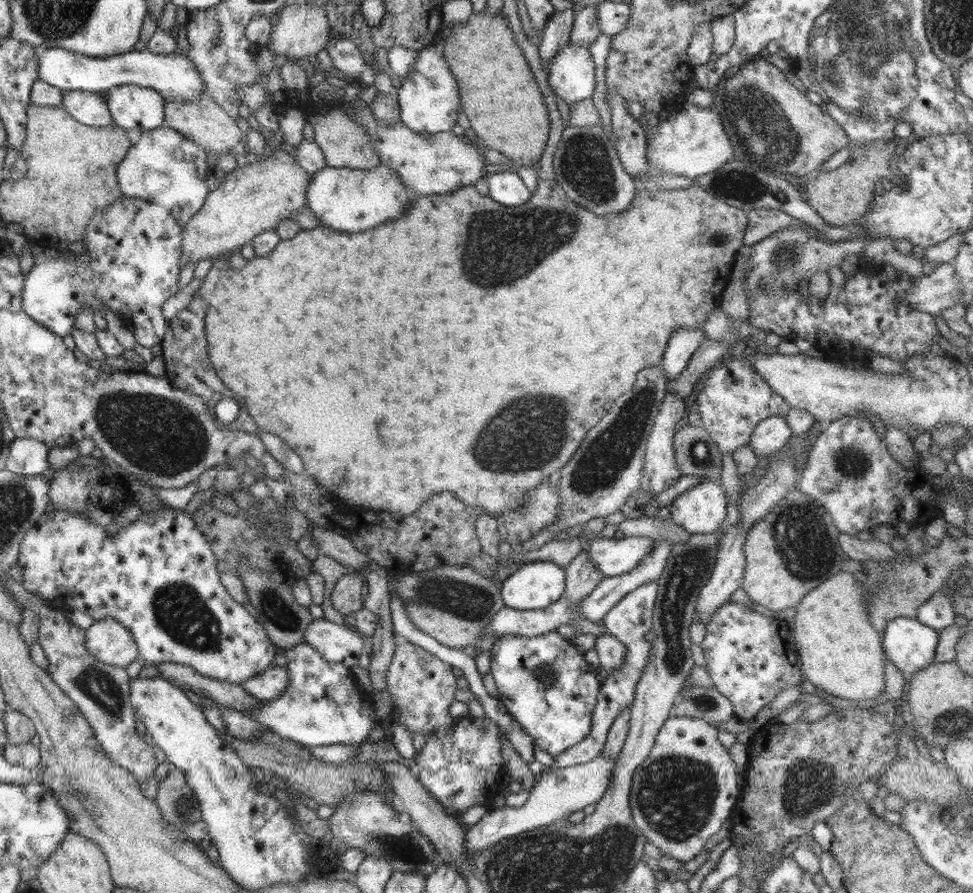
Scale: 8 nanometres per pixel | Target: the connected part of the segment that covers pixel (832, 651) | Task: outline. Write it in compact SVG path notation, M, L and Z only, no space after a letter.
M840 571L828 577L826 582L808 592L802 598L798 612L792 622L792 636L796 660L800 664L801 672L818 688L822 688L838 698L846 698L847 703L853 704L857 700L879 699L885 691L885 654L881 645L882 634L872 628L868 622L868 612L862 600L862 585L853 577L852 573Z

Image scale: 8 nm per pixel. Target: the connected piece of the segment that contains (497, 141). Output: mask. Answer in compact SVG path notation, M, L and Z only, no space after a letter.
M493 11L471 13L466 22L455 26L451 34L445 38L443 57L456 79L464 114L482 143L487 148L502 153L504 160L507 163L514 163L515 168L532 168L532 163L540 162L542 151L548 148L548 136L550 136L548 108L530 65L527 64L522 49L516 44L515 36L502 14Z

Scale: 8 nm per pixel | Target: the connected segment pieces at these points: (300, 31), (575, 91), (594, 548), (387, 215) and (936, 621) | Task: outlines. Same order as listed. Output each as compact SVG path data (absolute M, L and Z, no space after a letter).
M289 3L280 9L274 18L276 25L273 26L269 39L263 48L267 48L280 60L287 58L302 61L314 56L328 46L327 42L332 37L331 26L323 6L310 6L307 3L300 5Z
M569 42L557 50L547 69L547 79L554 94L568 105L591 98L595 66L588 46Z
M646 537L600 538L587 542L589 557L605 577L620 576L636 568L652 552L655 542Z
M326 165L316 175L310 176L307 188L307 208L321 220L322 225L338 232L362 232L378 224L404 216L404 206L410 206L408 189L398 178L398 174L386 165L378 165L372 170L352 170L352 168L332 168Z
M936 592L930 600L918 608L916 618L918 622L940 632L955 624L954 604L949 597Z

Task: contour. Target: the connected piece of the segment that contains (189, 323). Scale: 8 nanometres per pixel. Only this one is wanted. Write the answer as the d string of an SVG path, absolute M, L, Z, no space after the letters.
M224 259L213 260L213 265L209 270L210 274L206 275L200 285L198 292L193 296L188 307L179 311L177 315L168 321L168 330L162 339L162 355L166 367L165 379L176 387L189 393L202 397L212 413L214 405L222 399L234 398L239 399L236 392L232 392L220 377L216 374L215 368L210 362L207 353L207 342L205 333L205 316L209 302L216 288L216 283L220 280L222 272L230 268L229 263Z

